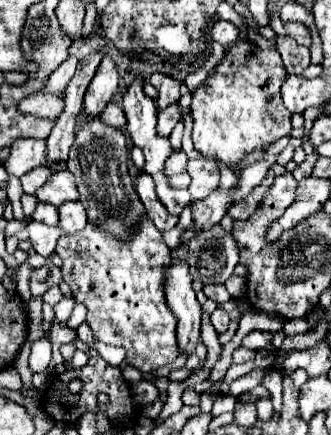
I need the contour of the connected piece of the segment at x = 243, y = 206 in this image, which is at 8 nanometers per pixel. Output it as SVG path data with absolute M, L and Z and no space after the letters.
M269 168L269 172L267 172L267 176L263 178L263 182L261 182L259 186L255 186L247 198L243 198L241 202L231 204L231 208L229 208L229 216L231 216L233 220L245 220L245 218L249 218L249 216L255 212L257 204L261 202L261 198L265 196L265 192L269 190L269 186L273 184L275 174L277 174L275 168Z

